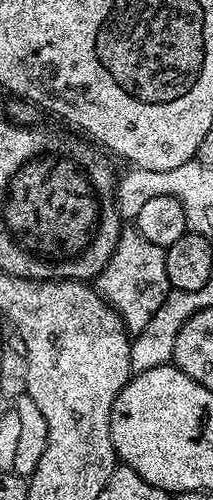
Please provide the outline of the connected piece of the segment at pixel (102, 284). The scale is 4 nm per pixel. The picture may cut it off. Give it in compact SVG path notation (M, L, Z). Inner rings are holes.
M137 230L123 231L122 237L116 242L116 250L112 250L112 258L108 258L108 266L96 278L98 293L113 306L124 322L126 331L137 334L152 322L152 314L160 310L164 298L171 295L172 289L168 282L168 266L166 265L166 249L142 237Z

